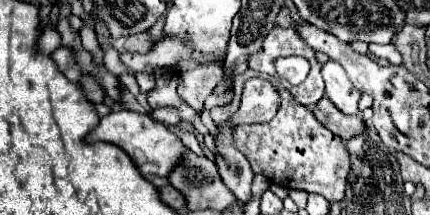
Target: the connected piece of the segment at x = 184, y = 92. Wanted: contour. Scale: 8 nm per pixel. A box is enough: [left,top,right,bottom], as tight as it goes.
[178,66,222,110]

